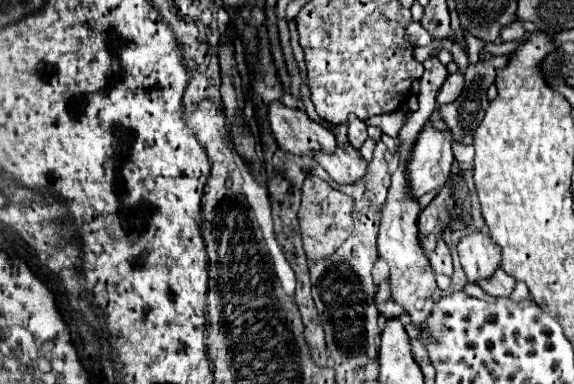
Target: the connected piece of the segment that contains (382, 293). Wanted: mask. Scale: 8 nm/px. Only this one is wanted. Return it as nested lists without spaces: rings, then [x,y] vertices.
[[[384,281],[384,283],[380,285],[380,289],[378,289],[374,301],[376,301],[378,313],[382,313],[386,319],[398,319],[398,317],[402,315],[400,305],[396,305],[396,303],[392,301],[392,297],[388,297],[388,281]]]

